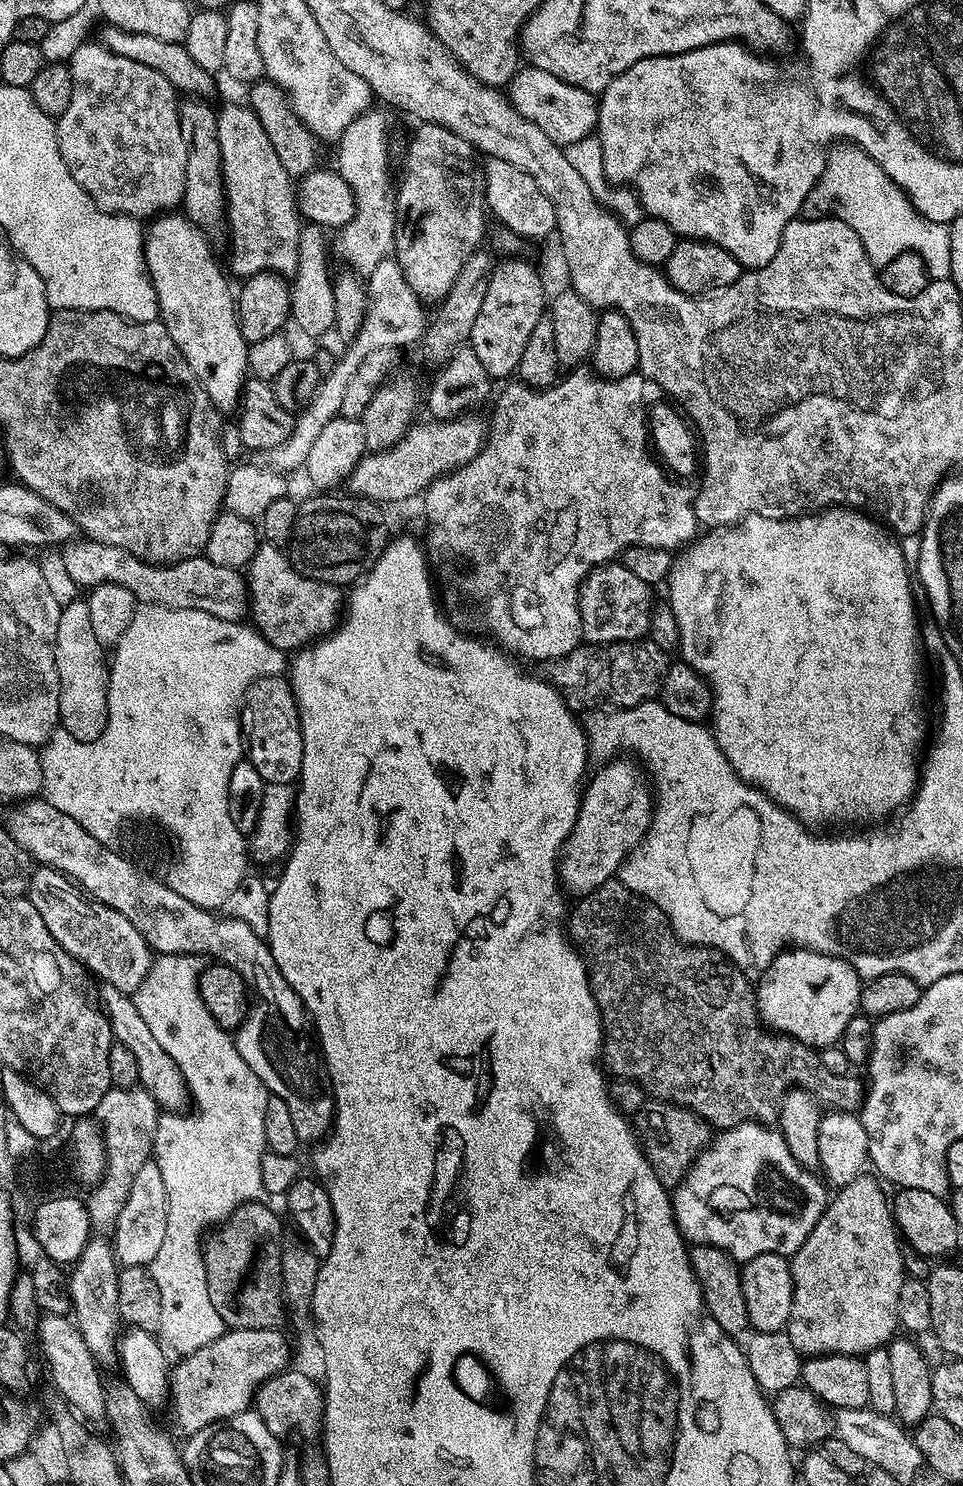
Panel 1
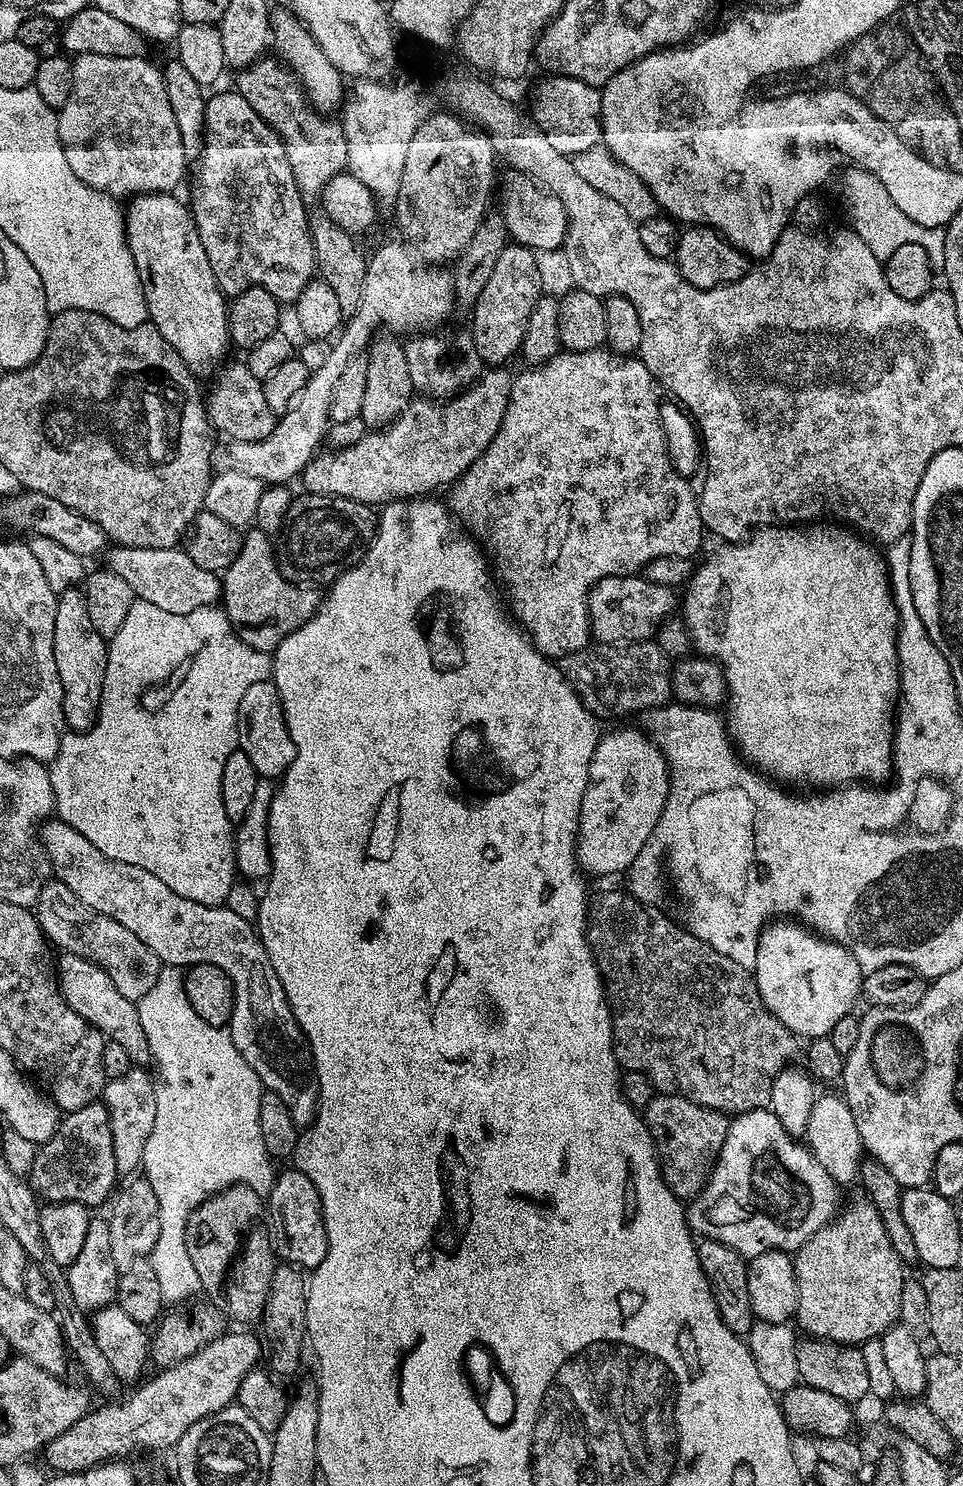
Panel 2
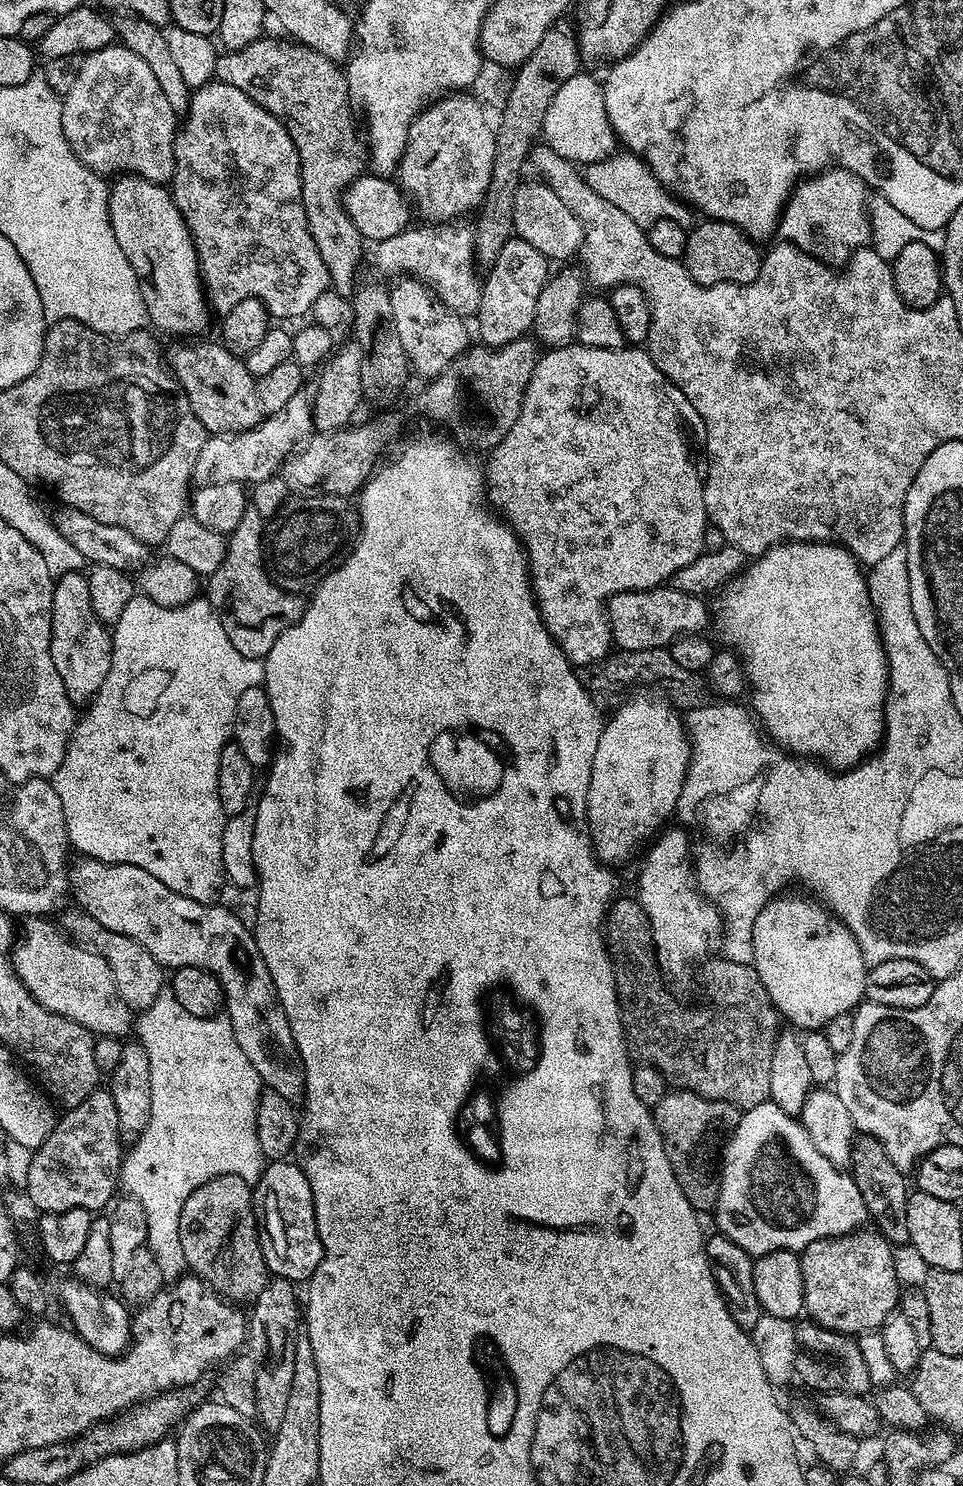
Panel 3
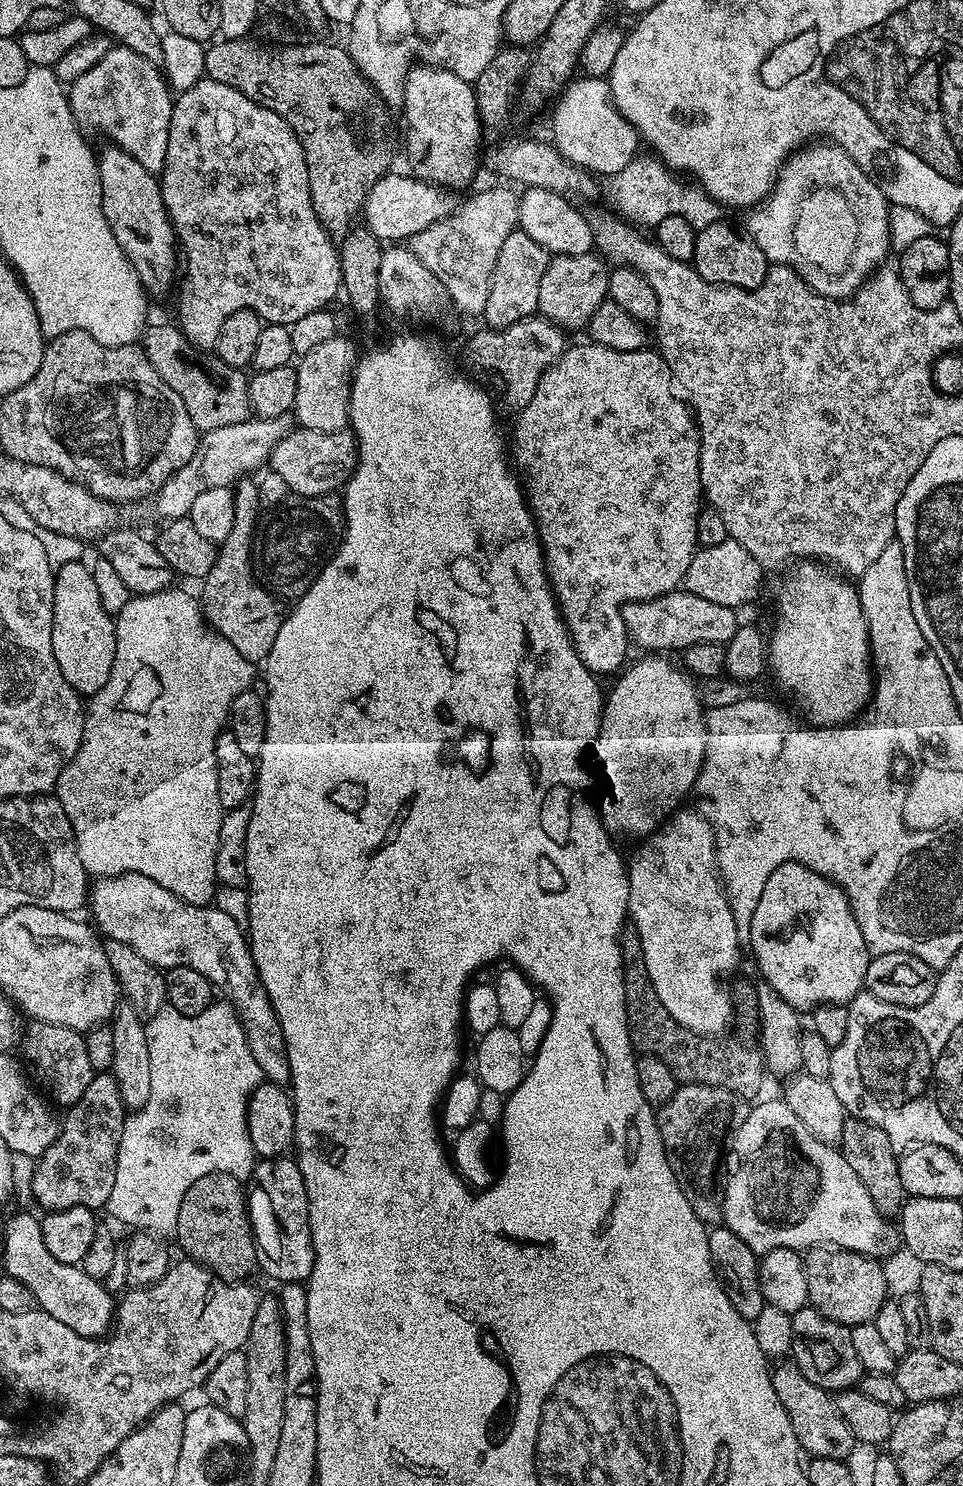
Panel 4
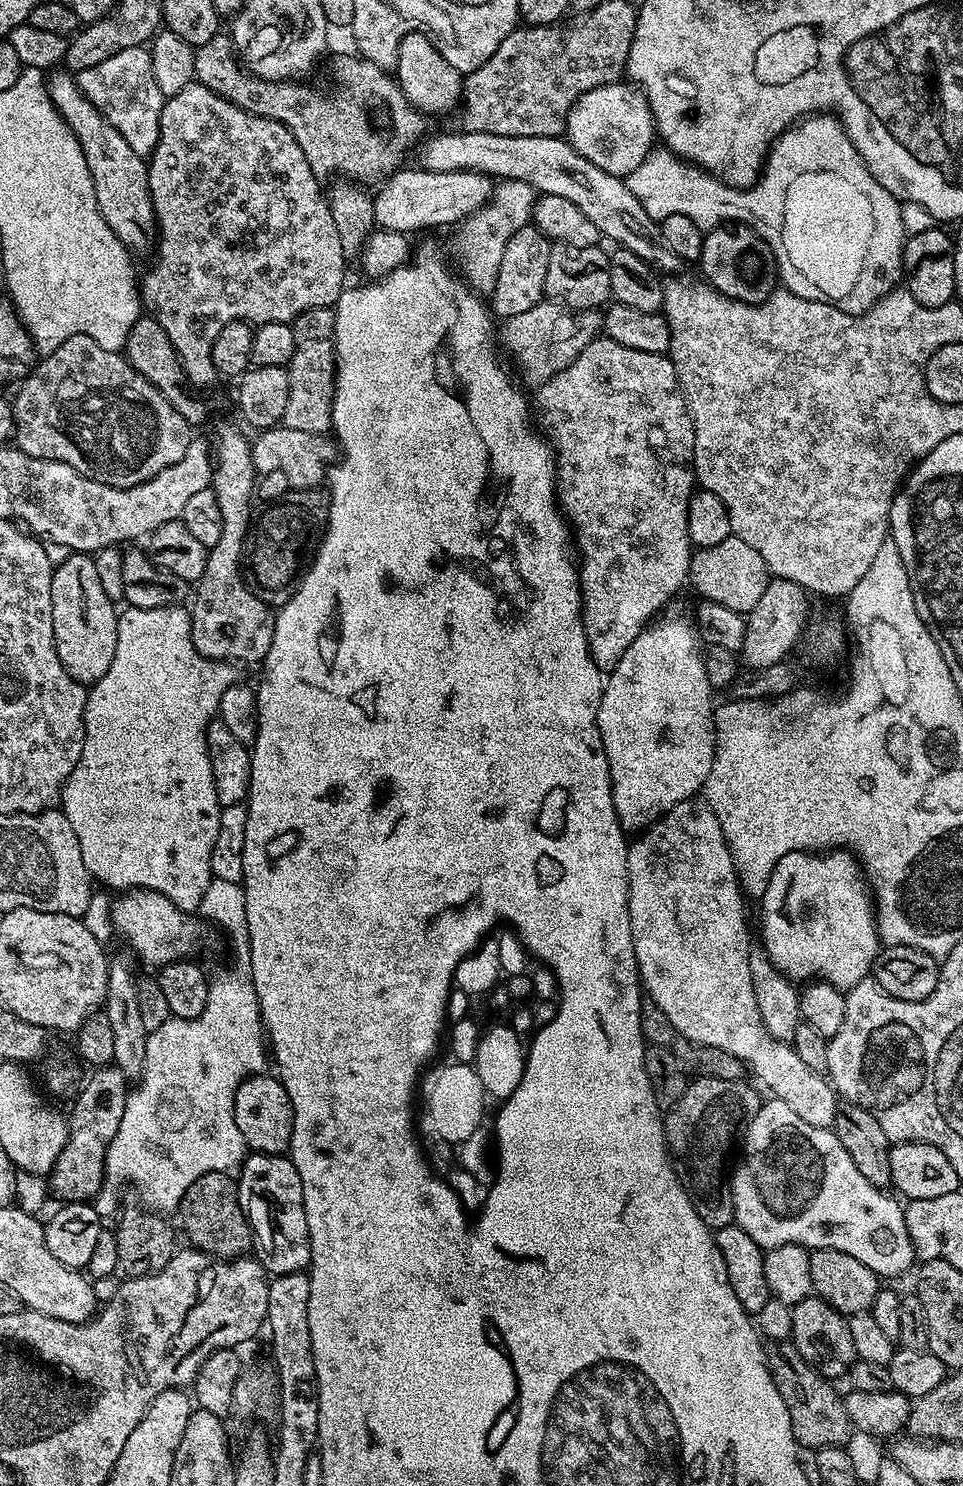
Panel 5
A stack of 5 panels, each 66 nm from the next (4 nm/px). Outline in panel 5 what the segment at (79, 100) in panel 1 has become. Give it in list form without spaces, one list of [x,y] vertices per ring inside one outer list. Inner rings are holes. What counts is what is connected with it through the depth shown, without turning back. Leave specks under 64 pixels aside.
[[[141,46],[130,50],[118,50],[114,58],[106,58],[106,62],[98,62],[98,66],[90,66],[90,70],[75,73],[76,84],[90,98],[92,105],[100,111],[130,142],[134,154],[145,158],[152,155],[154,146],[158,146],[158,126],[162,118],[162,106],[165,97],[158,84],[154,82],[152,69],[152,53]]]

